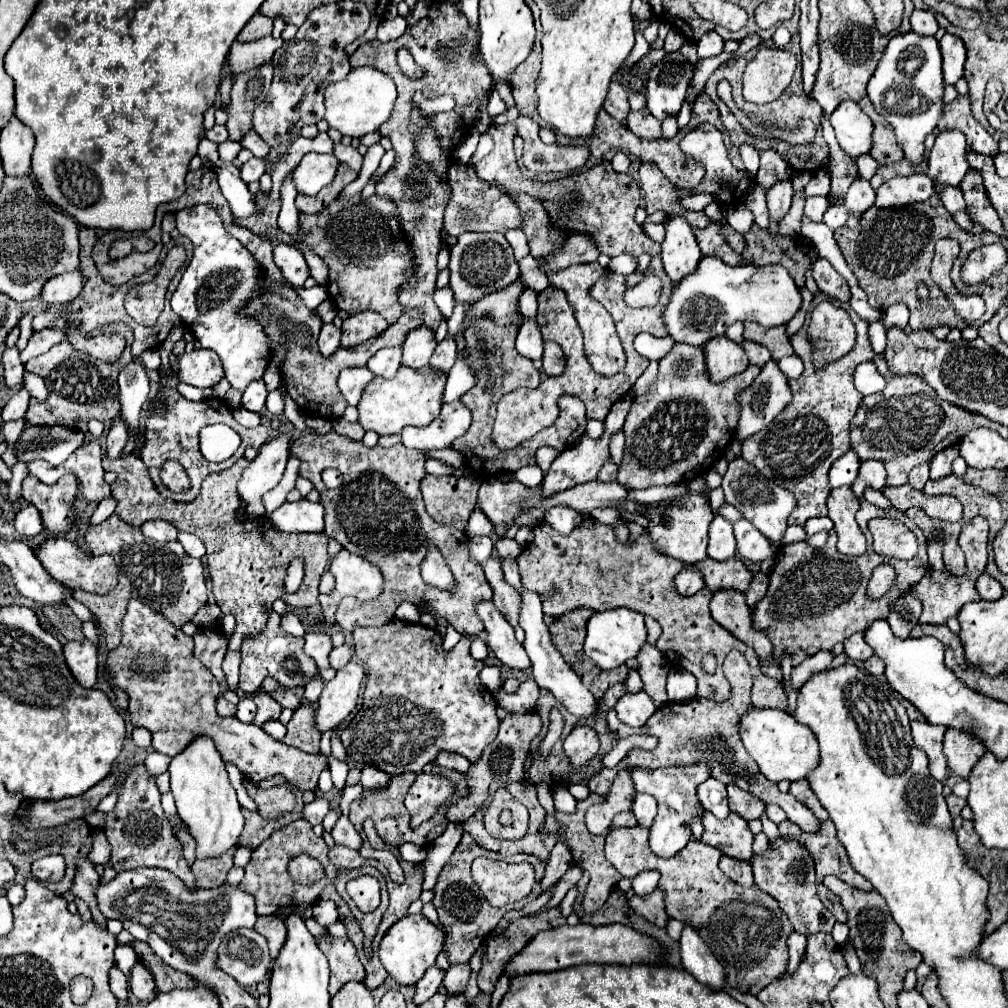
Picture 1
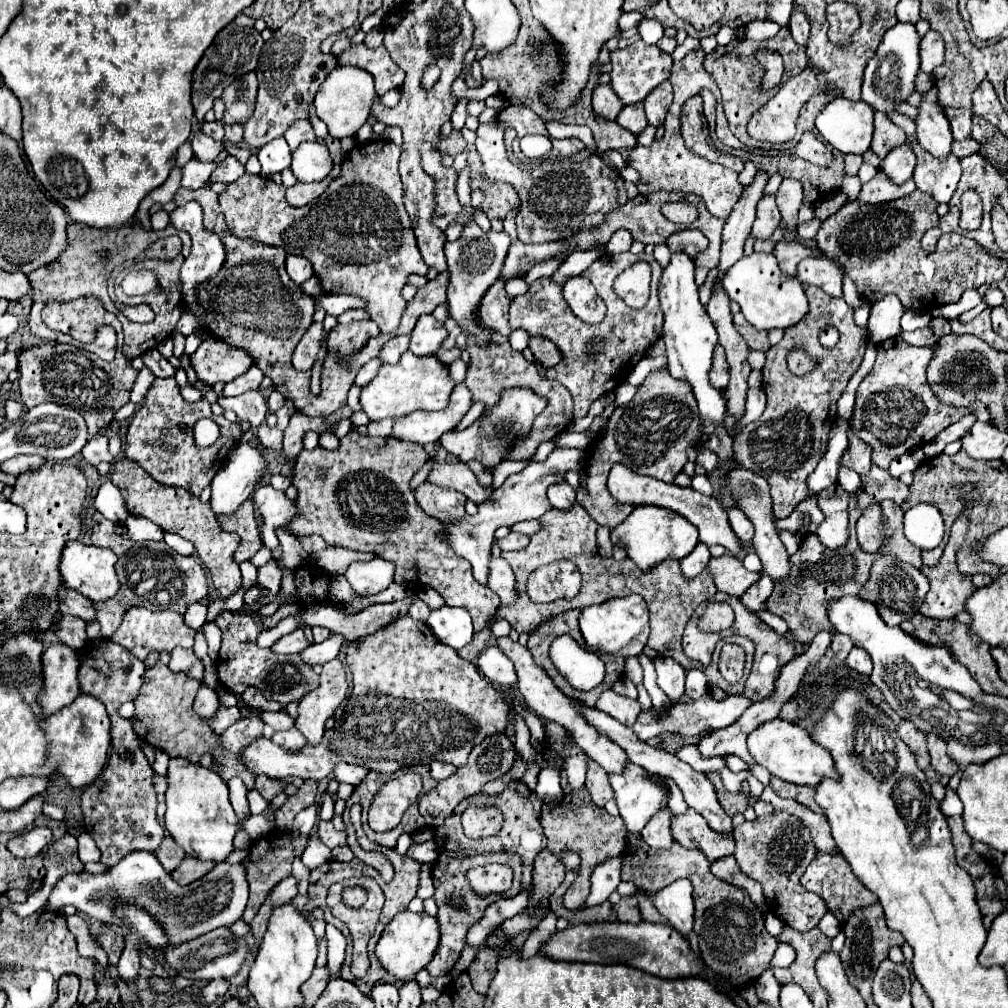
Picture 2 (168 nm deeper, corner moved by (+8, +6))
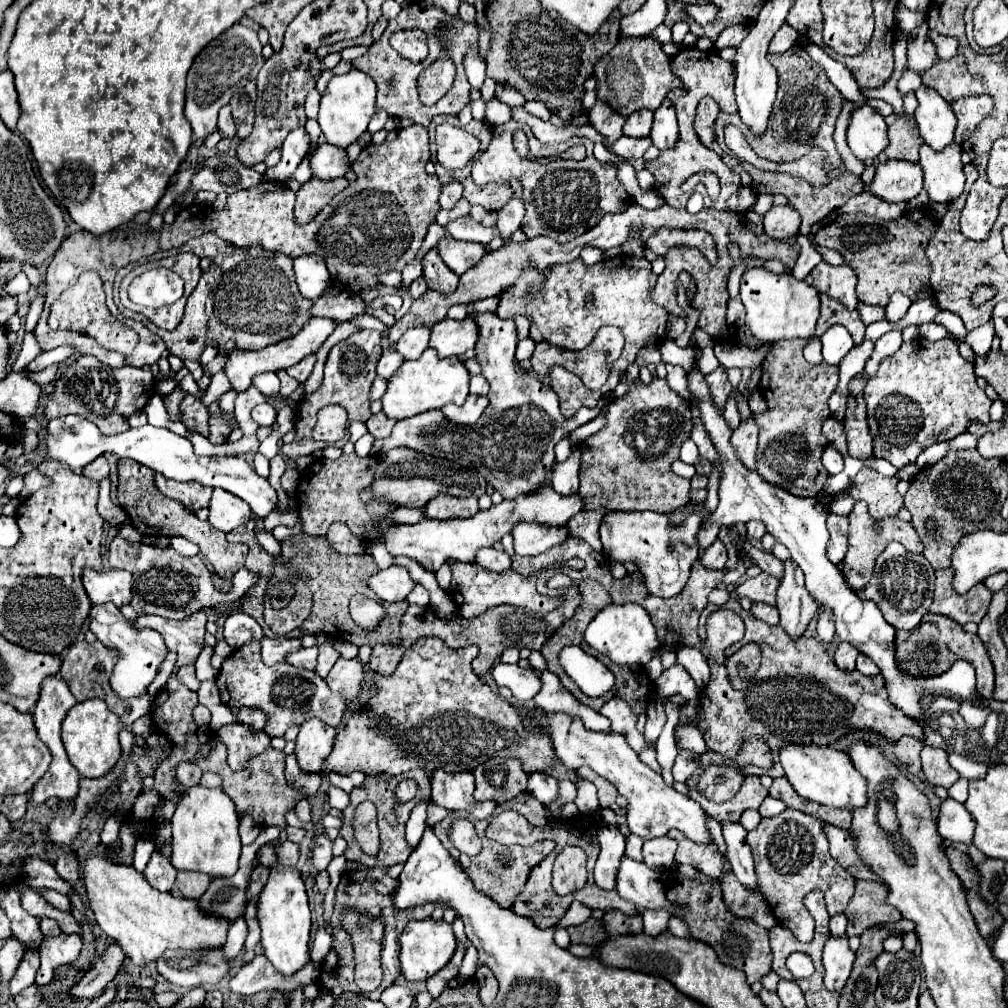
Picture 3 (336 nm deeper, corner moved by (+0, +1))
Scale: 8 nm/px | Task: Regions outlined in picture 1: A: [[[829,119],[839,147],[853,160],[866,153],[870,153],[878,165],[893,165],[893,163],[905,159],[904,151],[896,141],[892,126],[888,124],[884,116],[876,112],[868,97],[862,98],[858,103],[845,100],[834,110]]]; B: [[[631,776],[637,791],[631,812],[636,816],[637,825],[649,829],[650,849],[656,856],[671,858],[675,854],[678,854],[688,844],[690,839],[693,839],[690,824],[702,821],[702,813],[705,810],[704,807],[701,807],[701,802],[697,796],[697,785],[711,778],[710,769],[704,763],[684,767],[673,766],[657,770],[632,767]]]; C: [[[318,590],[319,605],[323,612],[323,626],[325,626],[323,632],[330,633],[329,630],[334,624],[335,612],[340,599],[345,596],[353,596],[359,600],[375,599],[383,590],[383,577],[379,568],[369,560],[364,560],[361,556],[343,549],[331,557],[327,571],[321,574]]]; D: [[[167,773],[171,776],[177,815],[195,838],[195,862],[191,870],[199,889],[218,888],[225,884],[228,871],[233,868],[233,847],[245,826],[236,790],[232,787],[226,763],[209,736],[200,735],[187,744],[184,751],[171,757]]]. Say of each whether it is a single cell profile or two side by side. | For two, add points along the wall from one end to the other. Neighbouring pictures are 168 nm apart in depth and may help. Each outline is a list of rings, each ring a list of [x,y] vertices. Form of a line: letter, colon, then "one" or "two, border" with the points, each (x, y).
A: two, border (858, 103), (872, 124), (870, 152)
B: two, border (637, 792), (648, 793), (656, 803), (655, 817), (649, 829)
C: two, border (327, 571), (334, 578), (333, 590), (320, 596)
D: two, border (231, 850), (229, 849), (219, 855), (204, 859), (195, 859)

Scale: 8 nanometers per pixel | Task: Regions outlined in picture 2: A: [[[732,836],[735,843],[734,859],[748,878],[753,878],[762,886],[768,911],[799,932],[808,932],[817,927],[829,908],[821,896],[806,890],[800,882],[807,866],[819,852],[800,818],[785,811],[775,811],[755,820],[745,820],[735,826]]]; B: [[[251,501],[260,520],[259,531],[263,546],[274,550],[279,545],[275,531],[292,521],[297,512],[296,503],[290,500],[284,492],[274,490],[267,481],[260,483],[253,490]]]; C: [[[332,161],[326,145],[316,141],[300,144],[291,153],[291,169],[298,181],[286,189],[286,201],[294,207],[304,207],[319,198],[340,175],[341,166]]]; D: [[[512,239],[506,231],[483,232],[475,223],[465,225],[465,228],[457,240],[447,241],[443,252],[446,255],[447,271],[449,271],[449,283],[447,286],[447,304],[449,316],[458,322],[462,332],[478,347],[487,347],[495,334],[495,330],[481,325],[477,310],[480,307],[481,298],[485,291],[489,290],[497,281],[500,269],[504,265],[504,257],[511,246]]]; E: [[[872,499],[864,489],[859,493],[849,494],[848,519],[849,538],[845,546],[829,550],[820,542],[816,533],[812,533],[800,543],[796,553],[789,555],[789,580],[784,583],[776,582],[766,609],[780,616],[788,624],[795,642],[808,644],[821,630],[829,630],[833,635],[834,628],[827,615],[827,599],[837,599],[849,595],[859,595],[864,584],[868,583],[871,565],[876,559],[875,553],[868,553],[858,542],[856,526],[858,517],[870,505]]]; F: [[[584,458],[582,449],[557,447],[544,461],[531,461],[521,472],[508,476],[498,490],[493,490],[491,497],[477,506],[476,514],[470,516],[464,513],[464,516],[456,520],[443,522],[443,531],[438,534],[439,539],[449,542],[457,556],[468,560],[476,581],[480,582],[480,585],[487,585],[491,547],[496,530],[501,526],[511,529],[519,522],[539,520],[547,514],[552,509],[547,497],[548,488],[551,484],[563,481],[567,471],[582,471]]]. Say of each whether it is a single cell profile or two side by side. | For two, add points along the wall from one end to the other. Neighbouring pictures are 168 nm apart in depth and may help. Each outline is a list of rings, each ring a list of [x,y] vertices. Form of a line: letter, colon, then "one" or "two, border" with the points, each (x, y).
A: one
B: one
C: two, border (333, 165), (327, 175), (320, 181), (298, 181)
D: one
E: one
F: one

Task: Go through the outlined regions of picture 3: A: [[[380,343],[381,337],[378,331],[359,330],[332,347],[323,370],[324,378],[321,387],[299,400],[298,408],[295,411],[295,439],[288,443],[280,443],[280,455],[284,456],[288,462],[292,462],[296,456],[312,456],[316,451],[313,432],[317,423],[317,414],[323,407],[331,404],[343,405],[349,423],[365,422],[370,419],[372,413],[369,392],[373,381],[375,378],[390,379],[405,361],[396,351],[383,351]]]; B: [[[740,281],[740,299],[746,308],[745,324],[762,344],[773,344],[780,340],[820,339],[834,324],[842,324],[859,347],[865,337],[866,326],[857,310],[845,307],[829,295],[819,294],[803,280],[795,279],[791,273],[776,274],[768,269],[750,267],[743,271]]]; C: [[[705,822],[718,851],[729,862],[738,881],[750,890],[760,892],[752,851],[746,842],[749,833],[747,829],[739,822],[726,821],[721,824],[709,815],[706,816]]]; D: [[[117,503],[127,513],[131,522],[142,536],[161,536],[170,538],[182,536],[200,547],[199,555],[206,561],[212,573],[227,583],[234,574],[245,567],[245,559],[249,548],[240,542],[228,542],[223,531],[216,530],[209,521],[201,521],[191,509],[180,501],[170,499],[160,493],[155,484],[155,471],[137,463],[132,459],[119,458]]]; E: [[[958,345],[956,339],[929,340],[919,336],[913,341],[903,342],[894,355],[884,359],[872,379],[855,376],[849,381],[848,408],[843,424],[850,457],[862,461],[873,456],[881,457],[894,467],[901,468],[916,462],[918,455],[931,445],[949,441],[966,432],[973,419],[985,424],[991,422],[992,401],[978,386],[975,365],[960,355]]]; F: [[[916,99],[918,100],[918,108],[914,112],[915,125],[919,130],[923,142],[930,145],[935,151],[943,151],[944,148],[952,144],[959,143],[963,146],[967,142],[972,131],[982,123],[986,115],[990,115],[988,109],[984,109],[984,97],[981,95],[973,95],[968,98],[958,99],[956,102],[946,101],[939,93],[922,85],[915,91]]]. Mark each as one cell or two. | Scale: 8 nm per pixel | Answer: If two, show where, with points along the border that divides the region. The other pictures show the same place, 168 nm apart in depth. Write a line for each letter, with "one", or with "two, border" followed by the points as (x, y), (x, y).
A: two, border (383, 351), (375, 366), (377, 377)
B: two, border (819, 294), (819, 313), (811, 338)
C: two, border (722, 824), (720, 827), (722, 838), (725, 842), (726, 858)
D: one
E: two, border (867, 379), (862, 389), (862, 397), (866, 405), (866, 422), (871, 434), (873, 455)
F: two, border (951, 102), (950, 106), (956, 119), (953, 135), (954, 141)

